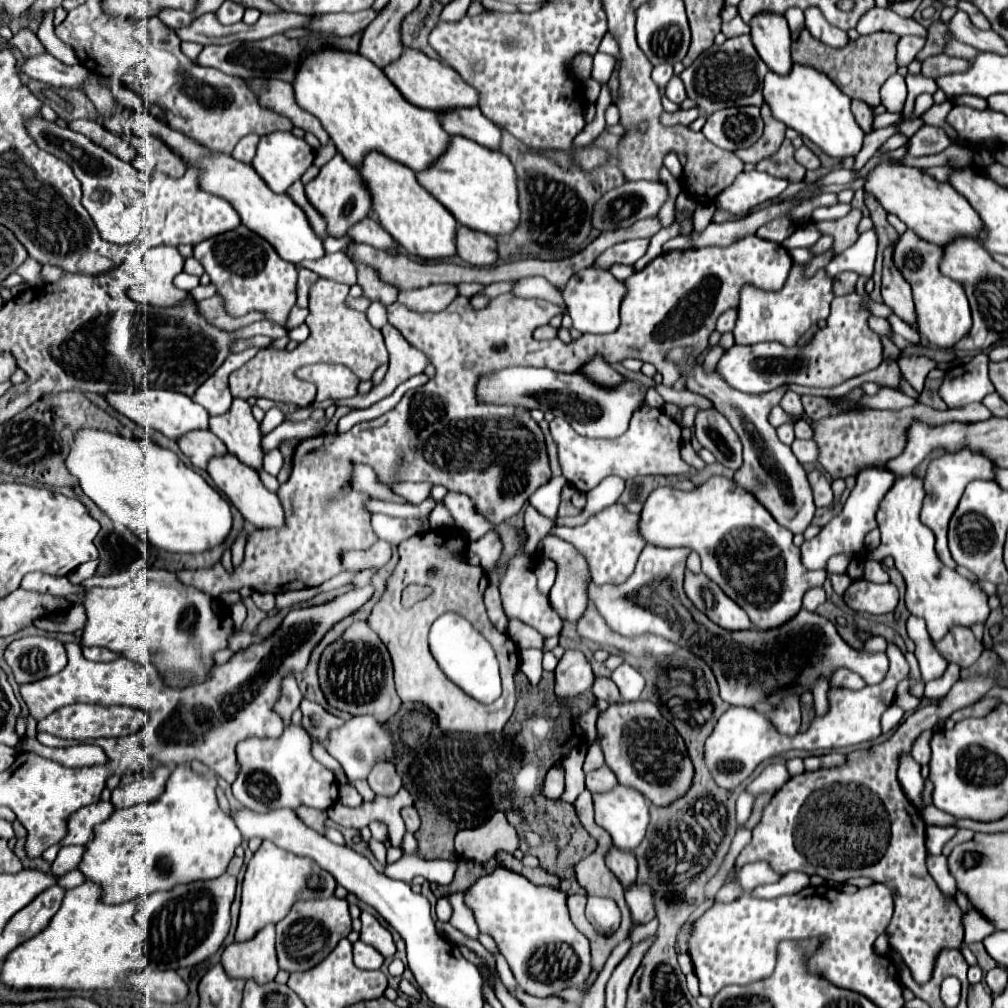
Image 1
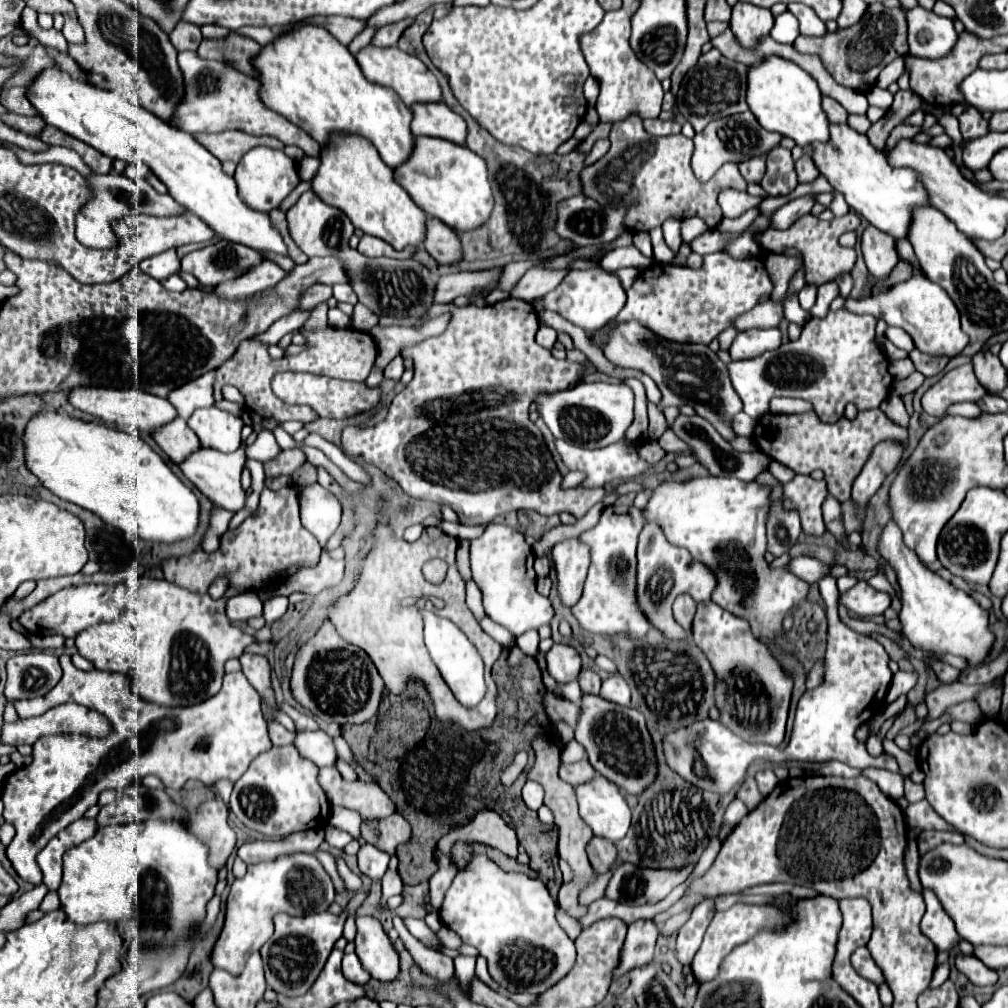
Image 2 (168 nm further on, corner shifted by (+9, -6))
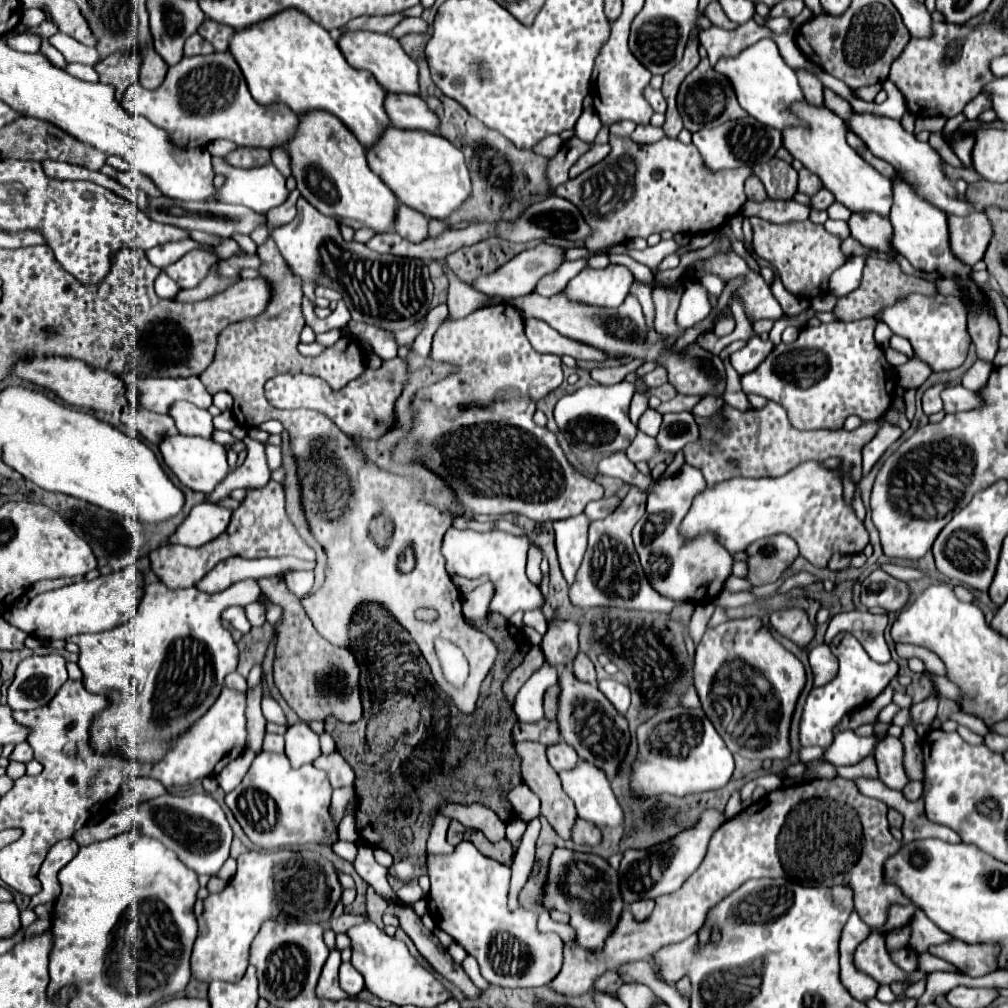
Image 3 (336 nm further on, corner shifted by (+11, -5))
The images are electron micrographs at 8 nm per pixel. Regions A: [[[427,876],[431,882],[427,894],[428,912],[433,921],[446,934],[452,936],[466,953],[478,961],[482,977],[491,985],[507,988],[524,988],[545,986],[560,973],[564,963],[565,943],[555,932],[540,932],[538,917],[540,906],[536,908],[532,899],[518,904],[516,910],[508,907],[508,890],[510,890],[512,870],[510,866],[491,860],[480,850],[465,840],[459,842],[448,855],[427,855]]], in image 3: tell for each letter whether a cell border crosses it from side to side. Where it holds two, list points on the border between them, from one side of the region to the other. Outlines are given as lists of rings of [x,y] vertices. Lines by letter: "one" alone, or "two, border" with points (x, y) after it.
A: one

